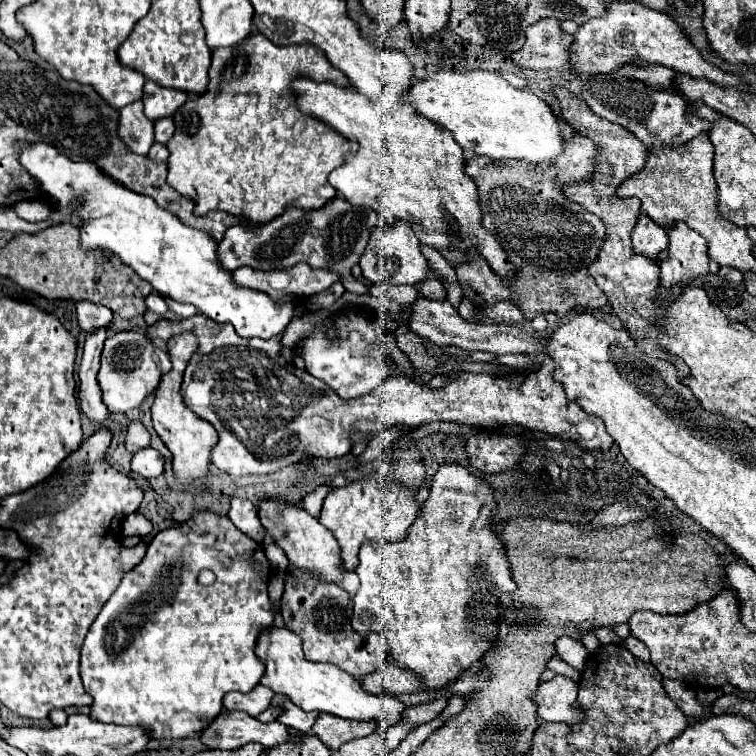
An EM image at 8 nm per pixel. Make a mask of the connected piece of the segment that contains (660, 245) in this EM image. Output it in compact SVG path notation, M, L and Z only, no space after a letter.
M641 213L637 225L635 225L633 233L631 233L631 241L633 241L635 253L657 259L657 253L667 249L669 237L667 237L667 231L661 225L653 223L651 217Z

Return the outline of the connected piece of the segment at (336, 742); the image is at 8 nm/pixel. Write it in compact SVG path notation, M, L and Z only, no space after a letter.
M319 713L317 721L313 723L311 731L323 741L325 747L329 749L339 749L343 743L357 739L357 737L367 737L377 729L375 723L355 723L349 719L339 719L335 715Z

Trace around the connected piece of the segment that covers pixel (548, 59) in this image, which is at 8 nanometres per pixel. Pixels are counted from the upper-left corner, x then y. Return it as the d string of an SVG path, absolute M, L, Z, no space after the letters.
M541 19L525 29L525 45L511 56L511 60L529 69L569 71L571 43L573 35L563 33L557 19Z

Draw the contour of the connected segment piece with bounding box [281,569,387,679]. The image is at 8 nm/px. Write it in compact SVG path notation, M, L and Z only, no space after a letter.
M295 569L287 575L285 593L281 599L281 615L285 627L301 637L303 651L309 661L337 665L355 679L361 679L363 675L369 675L383 667L387 659L387 643L381 635L369 635L365 641L351 629L349 617L345 617L345 609L349 603L349 593L337 583L321 581L311 571Z

